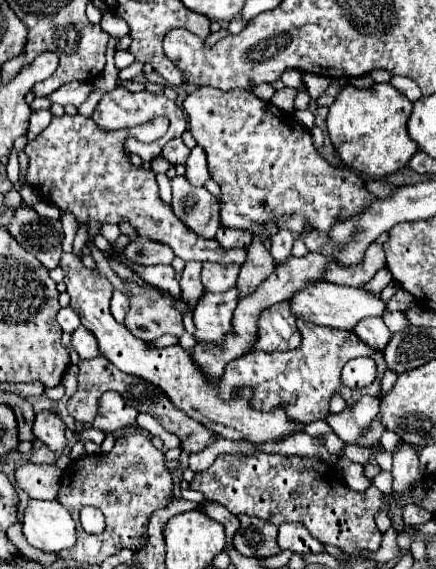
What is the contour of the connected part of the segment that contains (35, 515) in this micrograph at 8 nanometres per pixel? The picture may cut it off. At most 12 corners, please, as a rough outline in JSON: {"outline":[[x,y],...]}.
{"outline":[[30,500],[22,524],[28,544],[60,552],[76,524],[60,502]]}

